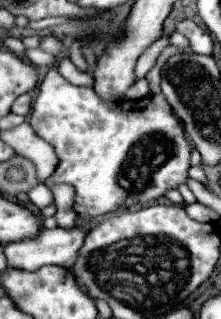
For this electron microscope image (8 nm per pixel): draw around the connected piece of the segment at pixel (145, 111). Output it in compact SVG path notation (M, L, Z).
M157 62L146 75L149 94L143 100L123 100L119 104L103 100L93 88L73 86L55 68L41 82L29 124L37 136L55 148L59 158L47 186L55 182L75 186L75 210L79 214L97 216L133 204L147 204L189 180L191 144L159 88L159 66Z

